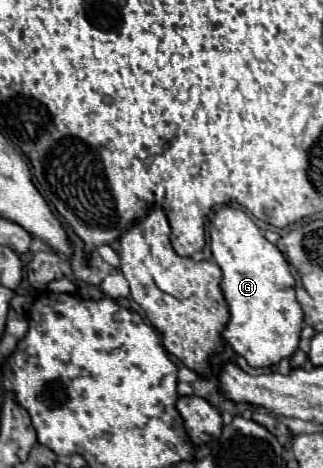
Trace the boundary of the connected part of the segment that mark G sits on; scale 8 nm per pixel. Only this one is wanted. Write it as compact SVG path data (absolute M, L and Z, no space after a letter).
M223 206L214 214L210 222L210 242L212 242L210 244L212 256L222 268L222 278L224 278L222 290L230 308L230 322L222 332L224 340L234 348L236 354L244 356L250 366L268 368L278 364L282 358L290 358L298 350L304 314L296 300L296 290L294 290L296 280L290 272L286 258L280 254L280 250L276 250L274 244L270 244L264 238L264 234L248 214L232 206Z

